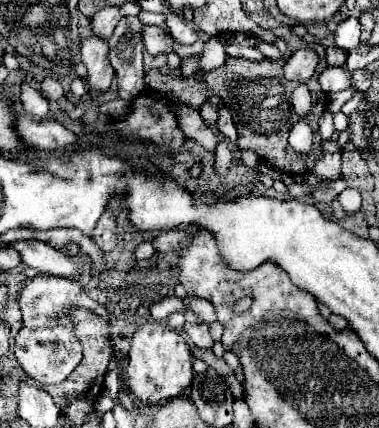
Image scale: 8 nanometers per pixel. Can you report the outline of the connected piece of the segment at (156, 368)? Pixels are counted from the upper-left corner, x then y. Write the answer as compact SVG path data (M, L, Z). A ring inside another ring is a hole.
M146 322L132 338L130 362L126 368L128 390L142 406L160 406L170 398L186 396L186 390L192 384L192 354L184 336L176 330L170 330L162 322Z

